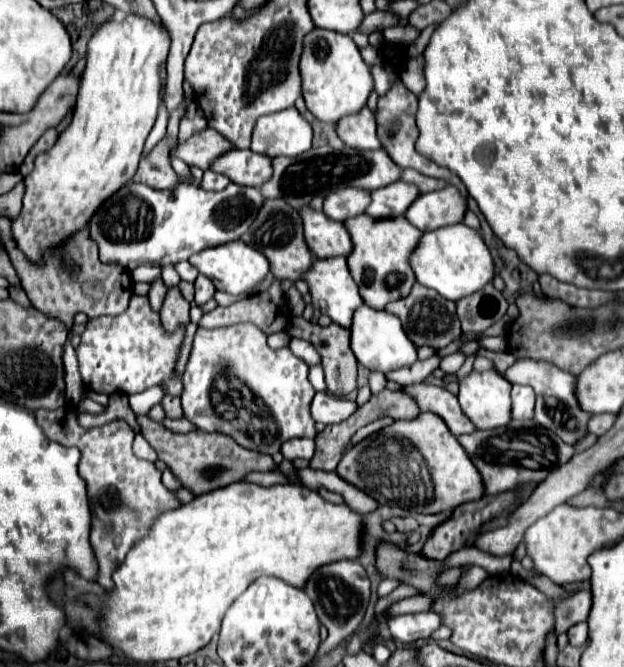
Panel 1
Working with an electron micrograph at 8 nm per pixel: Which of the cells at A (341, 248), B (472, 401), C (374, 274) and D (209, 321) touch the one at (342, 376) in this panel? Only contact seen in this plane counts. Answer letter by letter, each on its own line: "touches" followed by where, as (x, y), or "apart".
A: apart
B: apart
C: apart
D: touches (287, 323)

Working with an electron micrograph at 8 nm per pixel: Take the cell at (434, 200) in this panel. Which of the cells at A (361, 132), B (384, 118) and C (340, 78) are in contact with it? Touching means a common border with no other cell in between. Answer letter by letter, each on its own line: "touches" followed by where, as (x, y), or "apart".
A: apart
B: touches (459, 191)
C: apart

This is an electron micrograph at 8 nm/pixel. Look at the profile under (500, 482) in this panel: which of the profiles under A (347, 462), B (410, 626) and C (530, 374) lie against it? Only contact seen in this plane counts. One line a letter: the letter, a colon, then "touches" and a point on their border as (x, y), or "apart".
A: touches (472, 463)
B: apart
C: touches (553, 431)

